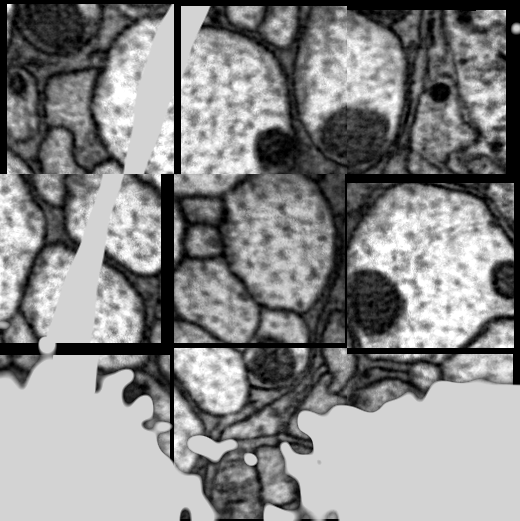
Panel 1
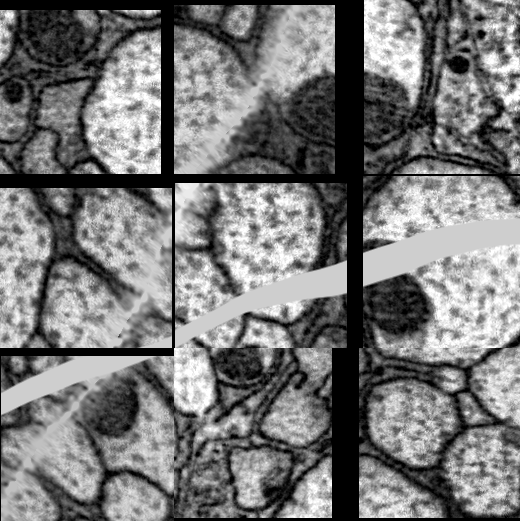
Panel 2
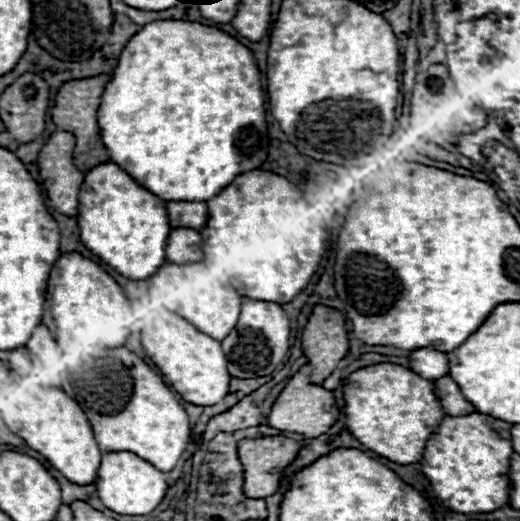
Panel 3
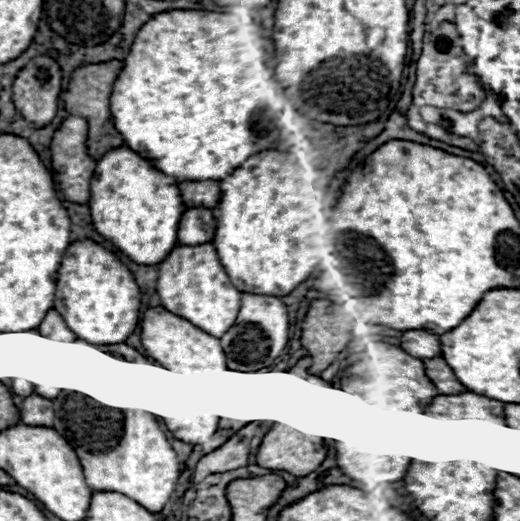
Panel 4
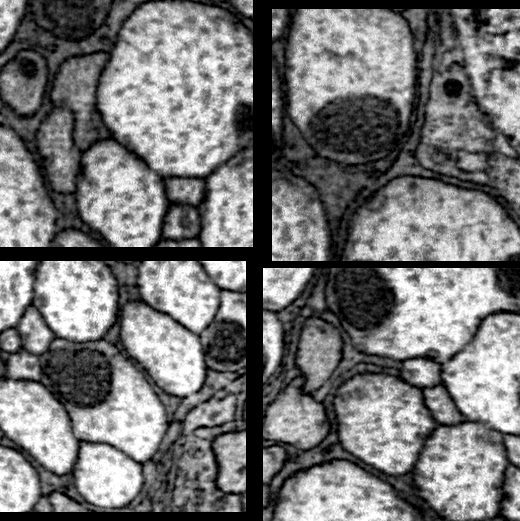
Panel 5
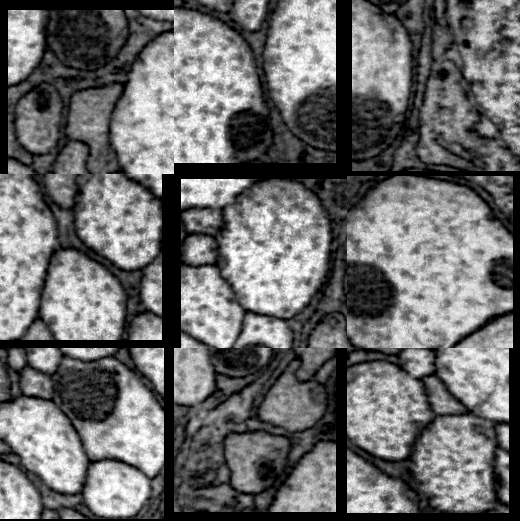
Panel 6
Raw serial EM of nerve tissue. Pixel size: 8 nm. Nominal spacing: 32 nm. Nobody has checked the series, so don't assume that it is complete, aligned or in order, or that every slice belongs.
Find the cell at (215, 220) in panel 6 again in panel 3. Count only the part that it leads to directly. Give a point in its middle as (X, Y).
(183, 215)

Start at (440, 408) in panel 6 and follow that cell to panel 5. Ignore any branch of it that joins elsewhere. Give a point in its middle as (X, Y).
(440, 403)

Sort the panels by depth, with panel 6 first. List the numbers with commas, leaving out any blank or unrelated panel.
6, 2, 1, 3, 4, 5

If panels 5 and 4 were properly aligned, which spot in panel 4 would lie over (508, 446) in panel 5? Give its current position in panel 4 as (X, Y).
(507, 413)

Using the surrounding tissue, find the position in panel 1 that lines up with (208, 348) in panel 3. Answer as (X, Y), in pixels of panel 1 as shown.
(228, 358)

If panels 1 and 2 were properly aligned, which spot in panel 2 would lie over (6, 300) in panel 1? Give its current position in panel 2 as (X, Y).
(24, 316)

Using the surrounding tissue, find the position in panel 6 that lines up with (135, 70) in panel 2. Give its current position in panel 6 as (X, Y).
(163, 72)

